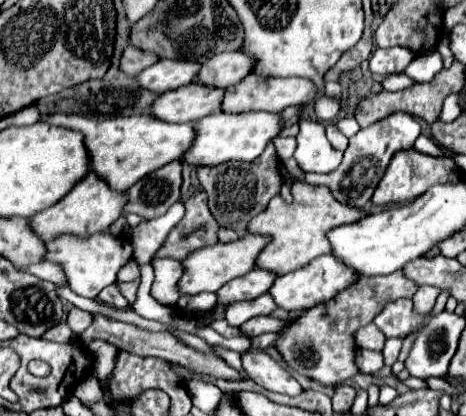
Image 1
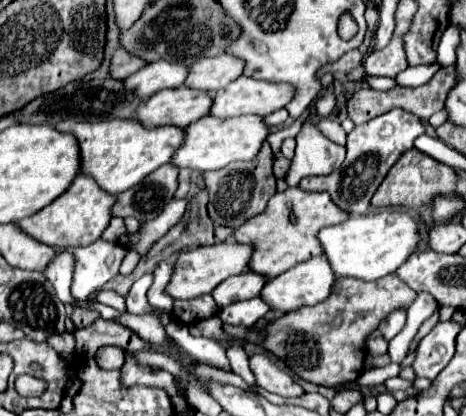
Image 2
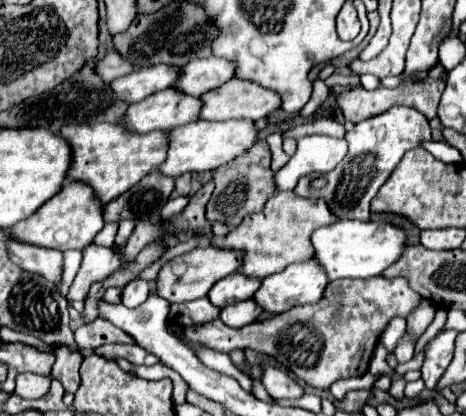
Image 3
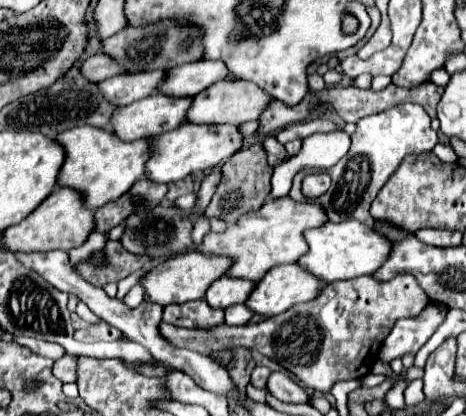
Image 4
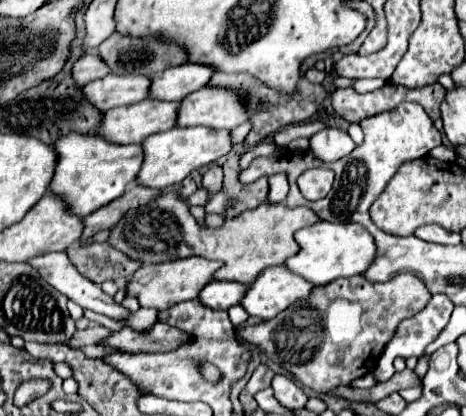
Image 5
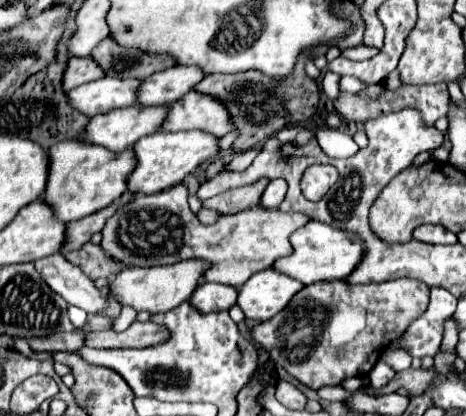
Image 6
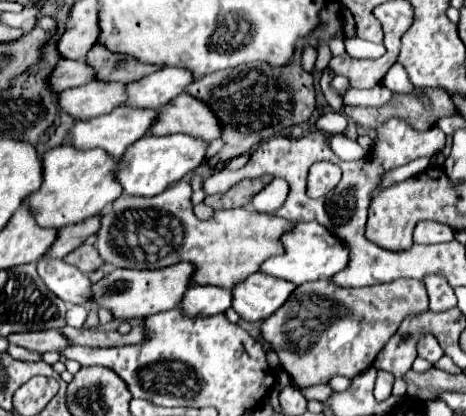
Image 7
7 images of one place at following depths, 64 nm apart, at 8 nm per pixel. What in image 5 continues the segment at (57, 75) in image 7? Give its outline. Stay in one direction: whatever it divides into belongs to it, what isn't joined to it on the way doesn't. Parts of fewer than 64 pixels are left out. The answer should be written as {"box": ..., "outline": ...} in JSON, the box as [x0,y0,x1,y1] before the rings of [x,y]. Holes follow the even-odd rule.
{"box":[72,54,110,86],"outline":[[[84,54],[80,56],[76,62],[74,62],[74,68],[72,68],[72,78],[76,84],[84,86],[88,84],[90,80],[96,80],[96,78],[104,78],[106,74],[110,74],[108,66],[100,60],[100,56],[96,54]]]}

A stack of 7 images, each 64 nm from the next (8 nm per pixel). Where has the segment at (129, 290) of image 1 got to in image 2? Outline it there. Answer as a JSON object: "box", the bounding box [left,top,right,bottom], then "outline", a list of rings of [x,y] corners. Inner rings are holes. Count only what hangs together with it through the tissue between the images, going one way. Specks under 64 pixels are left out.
{"box":[100,188,216,296],"outline":[[[204,188],[204,190],[200,190],[196,196],[192,196],[192,198],[188,200],[188,206],[186,206],[188,210],[186,210],[186,214],[180,218],[180,222],[178,222],[176,226],[172,226],[172,228],[168,230],[168,234],[166,234],[164,238],[160,238],[160,240],[148,250],[148,256],[142,256],[142,258],[140,258],[138,266],[134,268],[134,272],[132,272],[130,276],[118,274],[118,276],[114,276],[114,284],[106,284],[106,286],[100,288],[100,290],[116,290],[120,296],[124,296],[124,294],[128,292],[128,288],[134,284],[134,280],[138,280],[138,278],[144,276],[146,272],[152,272],[158,262],[172,258],[172,254],[176,254],[176,252],[188,248],[188,246],[214,244],[214,242],[216,242],[216,240],[214,240],[214,226],[212,226],[212,220],[208,218],[208,214],[206,214],[206,204],[208,204],[208,190]]]}

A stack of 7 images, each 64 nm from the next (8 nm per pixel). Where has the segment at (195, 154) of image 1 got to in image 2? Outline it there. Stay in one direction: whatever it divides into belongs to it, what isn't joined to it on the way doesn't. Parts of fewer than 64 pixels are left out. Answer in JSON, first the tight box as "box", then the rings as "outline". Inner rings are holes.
{"box":[172,116,268,172],"outline":[[[204,116],[184,128],[184,140],[180,148],[176,148],[172,164],[176,164],[176,168],[192,168],[200,172],[218,170],[230,162],[254,158],[266,136],[268,136],[268,126],[262,122],[260,116],[236,116],[228,120]]]}

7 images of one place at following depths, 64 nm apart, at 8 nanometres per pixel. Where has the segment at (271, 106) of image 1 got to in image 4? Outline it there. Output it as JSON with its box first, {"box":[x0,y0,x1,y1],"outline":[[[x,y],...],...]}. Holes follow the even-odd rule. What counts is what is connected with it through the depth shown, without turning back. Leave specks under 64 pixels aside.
{"box":[186,80,272,124],"outline":[[[222,80],[208,86],[204,92],[192,96],[192,104],[186,112],[186,124],[244,124],[248,120],[258,120],[266,104],[272,100],[268,92],[246,80]]]}

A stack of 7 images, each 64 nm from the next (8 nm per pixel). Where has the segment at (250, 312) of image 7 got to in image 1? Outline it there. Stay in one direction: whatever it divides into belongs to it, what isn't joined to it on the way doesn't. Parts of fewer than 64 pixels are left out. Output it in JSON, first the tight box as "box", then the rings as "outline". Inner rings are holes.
{"box":[268,254,358,312],"outline":[[[324,254],[324,256],[318,256],[316,260],[312,260],[310,264],[306,264],[304,268],[298,268],[294,272],[288,272],[288,274],[282,274],[274,280],[272,288],[268,290],[270,296],[274,298],[274,302],[288,310],[288,312],[296,312],[296,310],[306,310],[306,308],[312,308],[320,302],[328,302],[330,298],[334,298],[340,290],[344,290],[346,286],[350,286],[358,276],[346,268],[342,262],[338,262],[332,254]]]}

